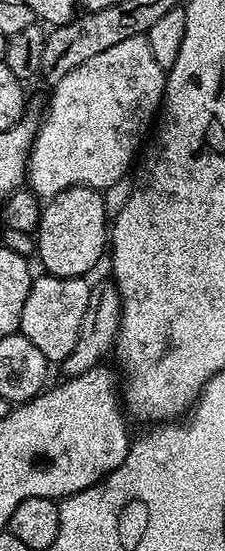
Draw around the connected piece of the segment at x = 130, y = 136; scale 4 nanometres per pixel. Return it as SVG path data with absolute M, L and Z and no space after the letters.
M146 36L125 39L101 51L101 55L93 55L93 59L81 63L81 67L73 67L73 71L69 71L69 75L65 75L65 79L50 90L51 102L47 105L47 114L42 114L39 130L35 132L25 178L31 192L40 199L50 199L78 185L105 191L113 187L113 183L124 180L131 160L133 165L160 112L164 84L165 71L157 67L157 59L153 59L153 51L149 51Z

